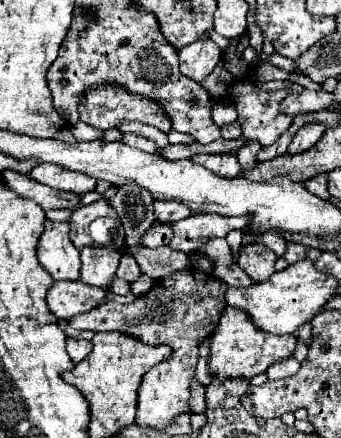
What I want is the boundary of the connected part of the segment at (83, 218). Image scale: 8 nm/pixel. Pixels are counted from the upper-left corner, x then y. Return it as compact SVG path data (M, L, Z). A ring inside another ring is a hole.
M101 197L97 203L93 205L83 205L77 211L73 211L73 215L69 217L69 237L73 241L73 245L77 249L81 247L92 246L91 237L89 236L89 224L93 219L98 217L113 217L115 214L114 209L109 207L107 199Z

